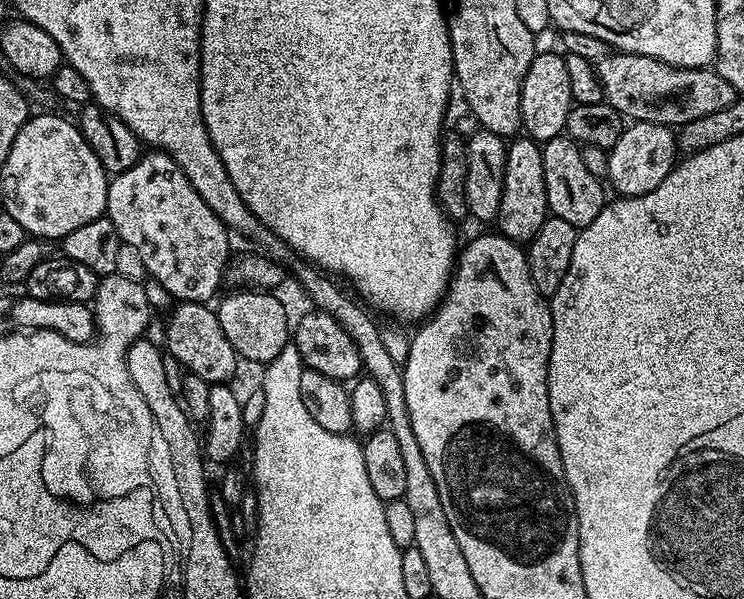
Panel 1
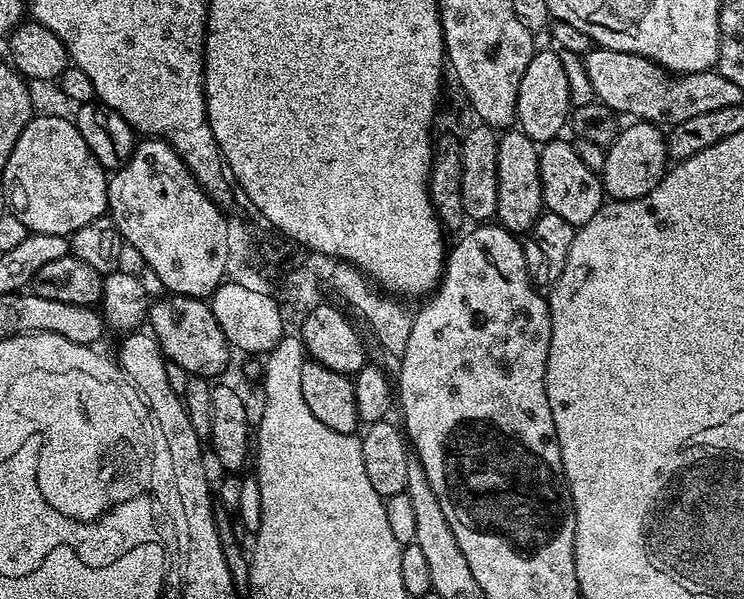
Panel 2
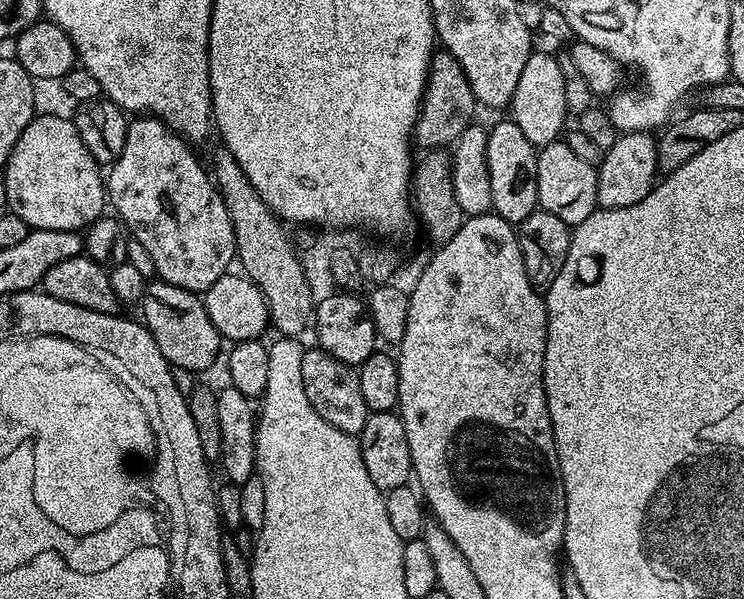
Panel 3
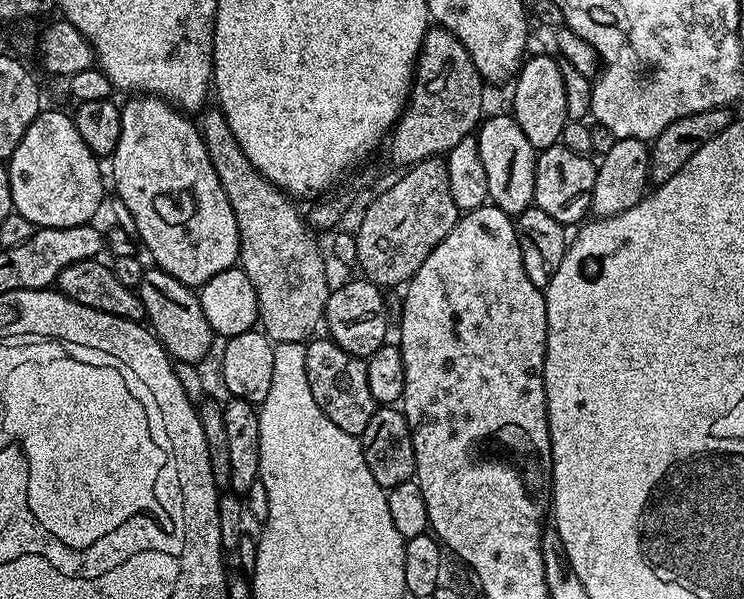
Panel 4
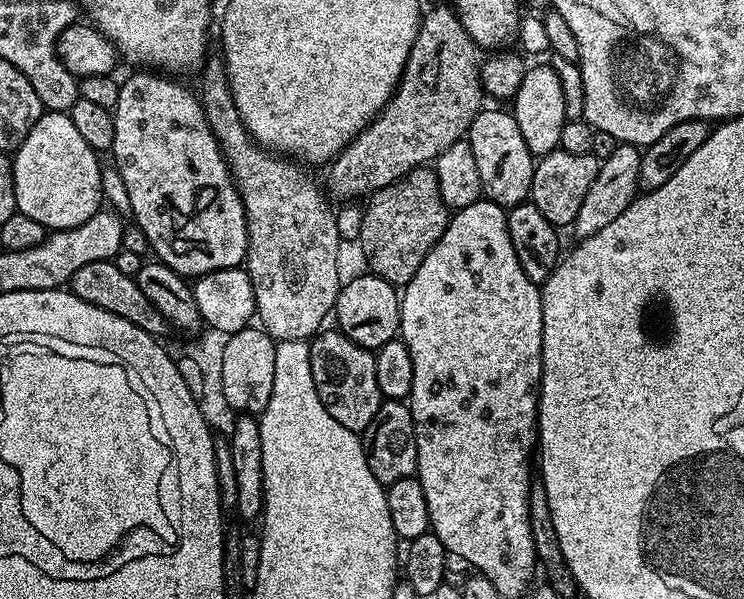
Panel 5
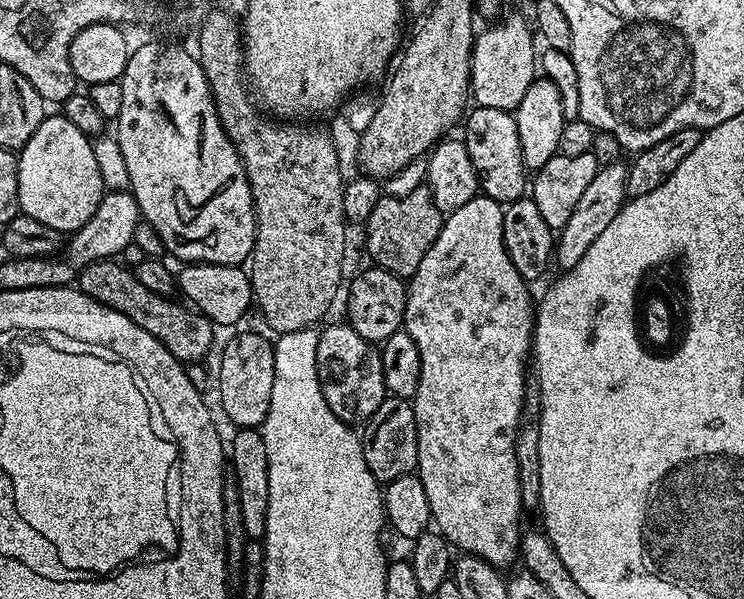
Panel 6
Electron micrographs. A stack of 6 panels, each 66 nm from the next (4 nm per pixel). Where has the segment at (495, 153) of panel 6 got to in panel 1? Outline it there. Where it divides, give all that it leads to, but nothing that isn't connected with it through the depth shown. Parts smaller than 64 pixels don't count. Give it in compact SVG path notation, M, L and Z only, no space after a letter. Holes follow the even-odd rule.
M531 138L520 139L515 139L508 144L502 206L498 210L495 223L500 224L498 232L505 239L515 242L531 242L550 213L546 196L546 178L542 170L541 145Z

